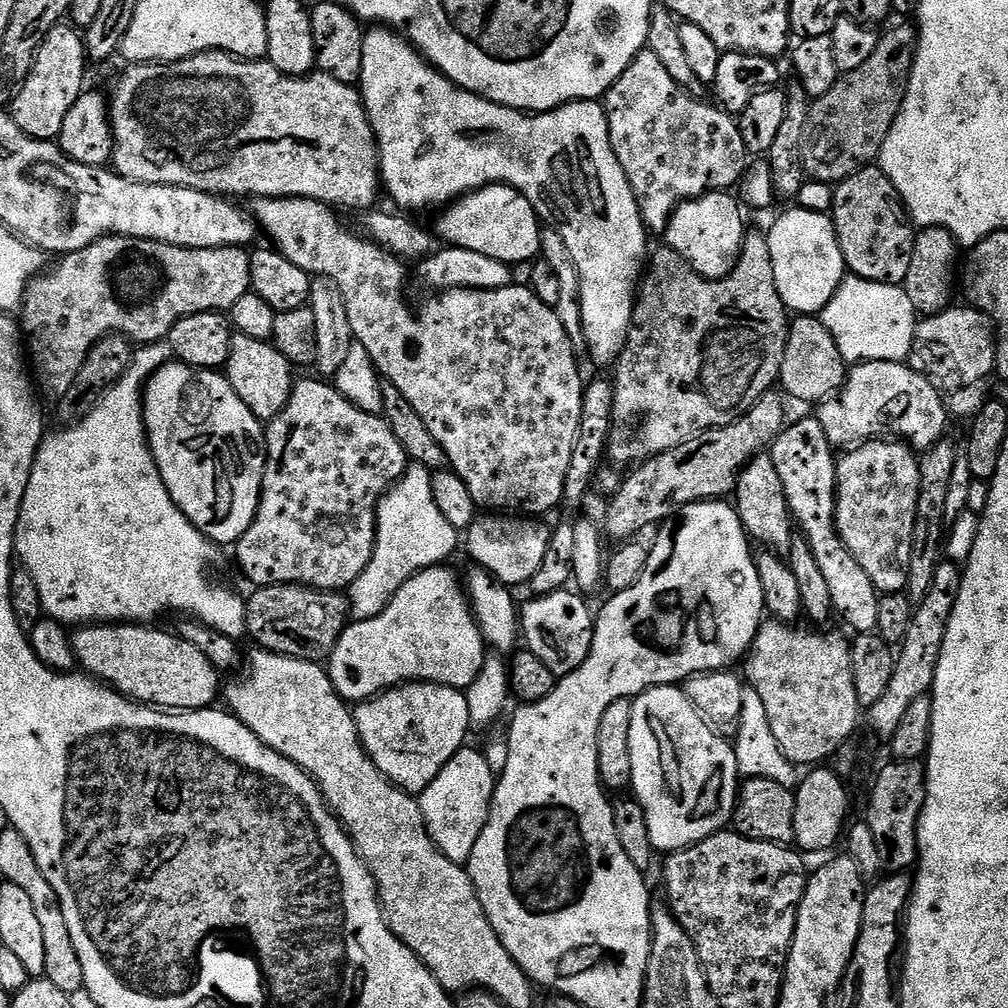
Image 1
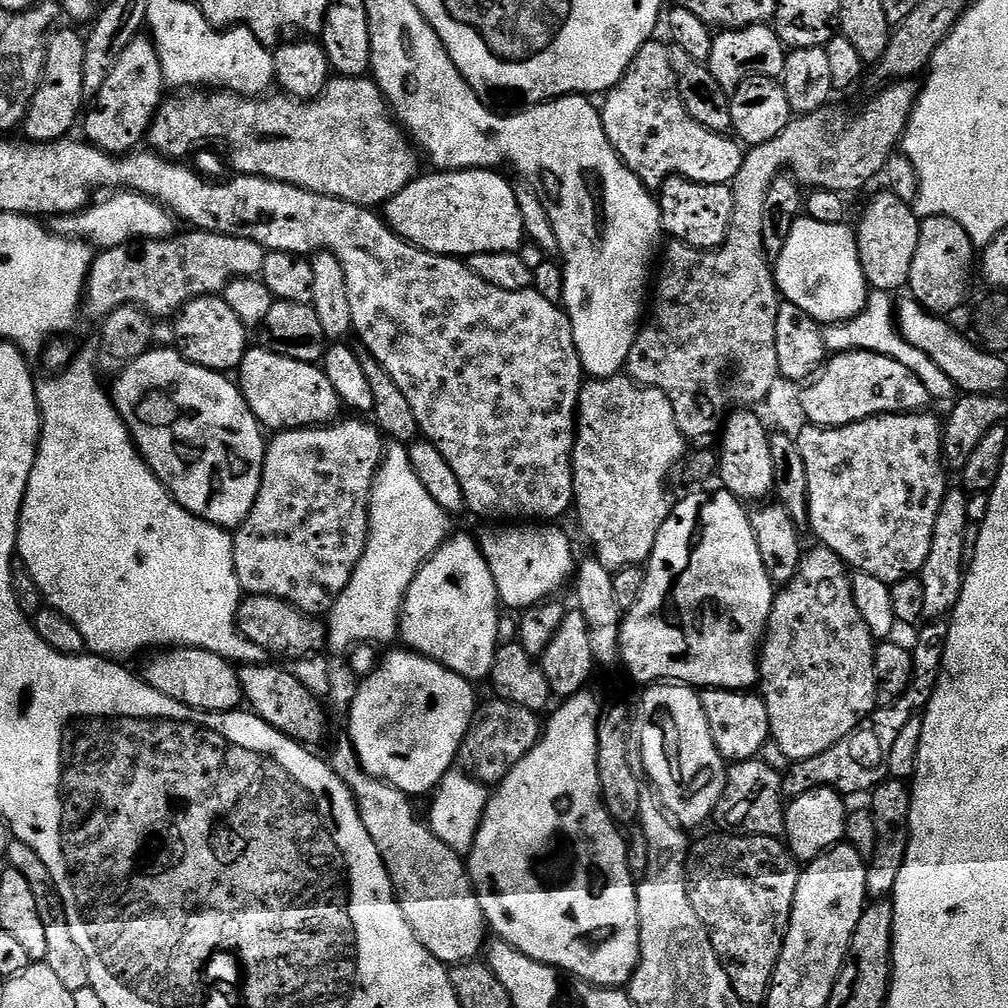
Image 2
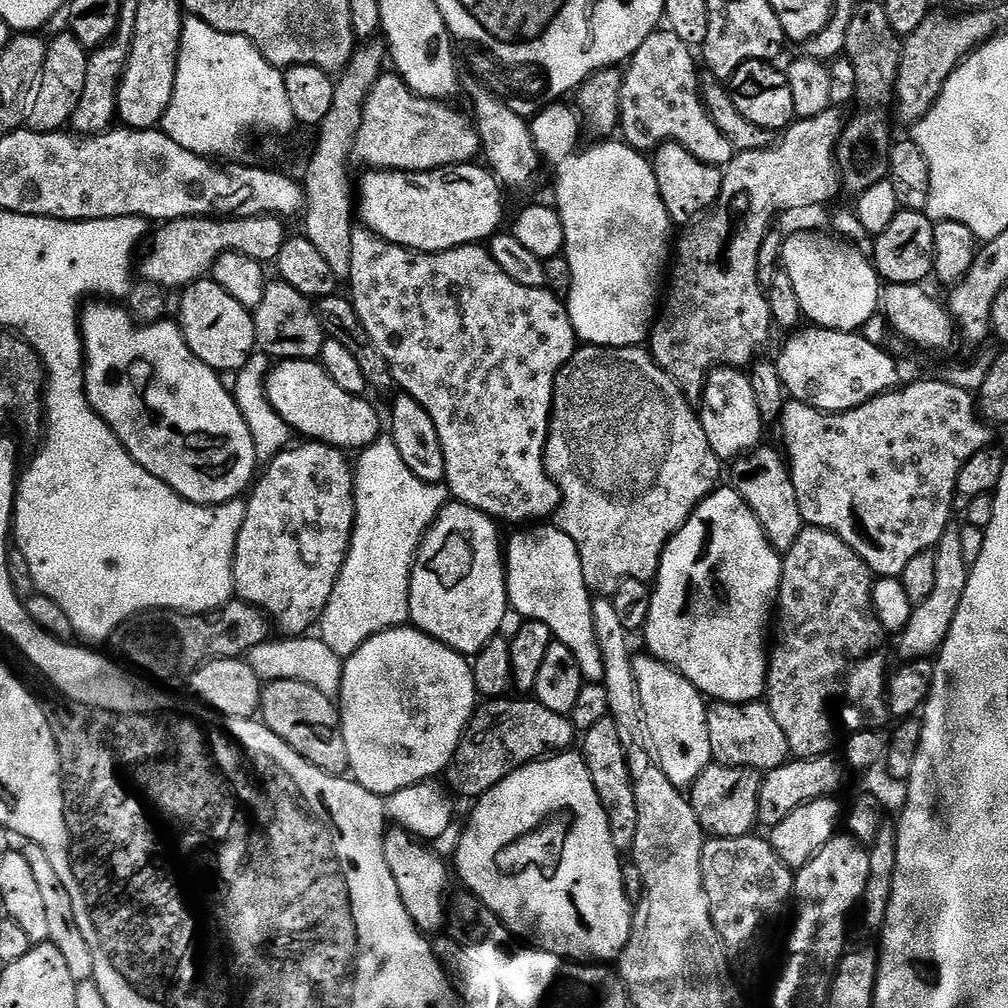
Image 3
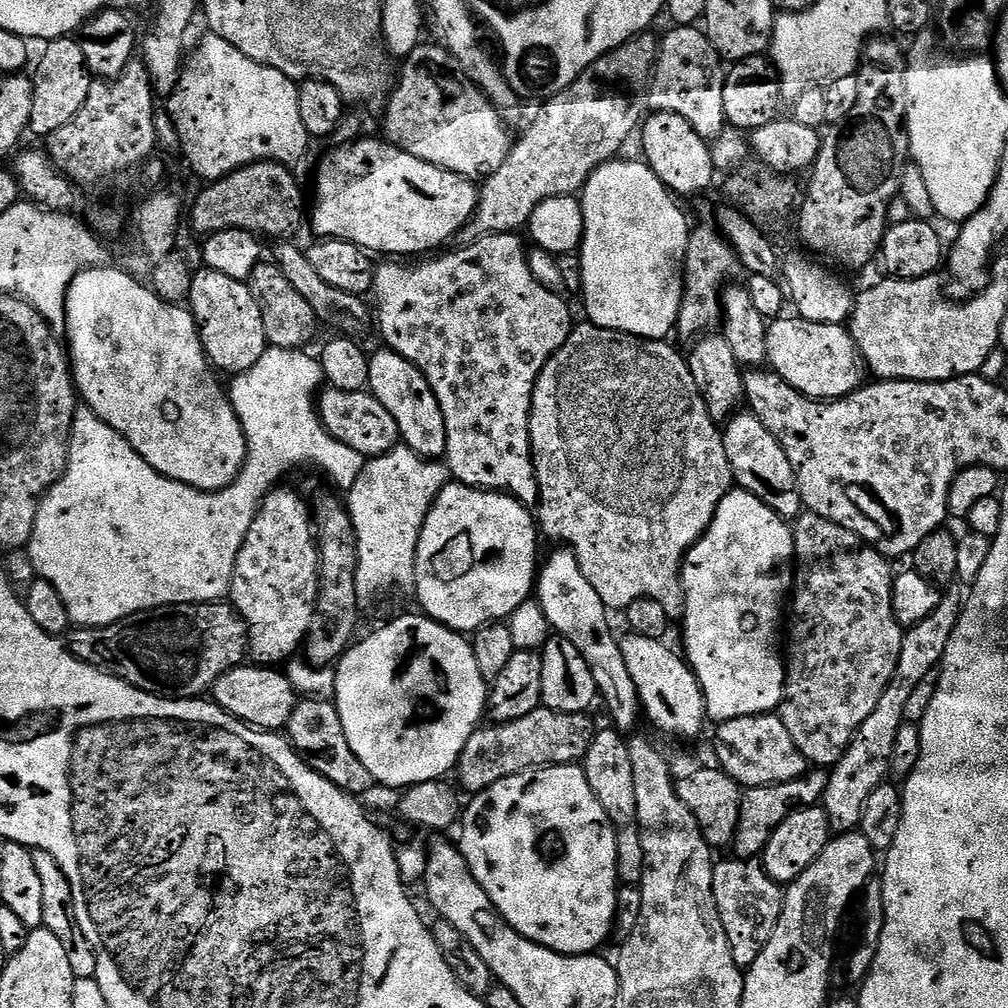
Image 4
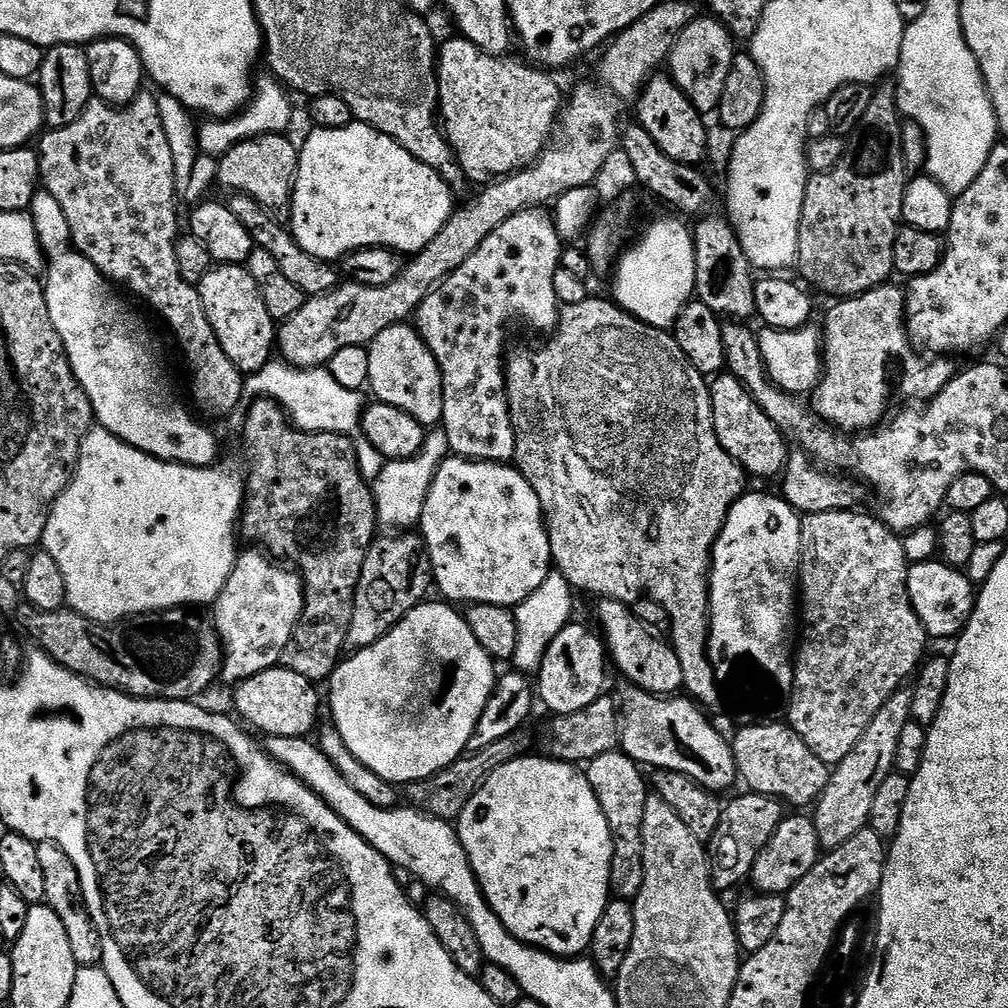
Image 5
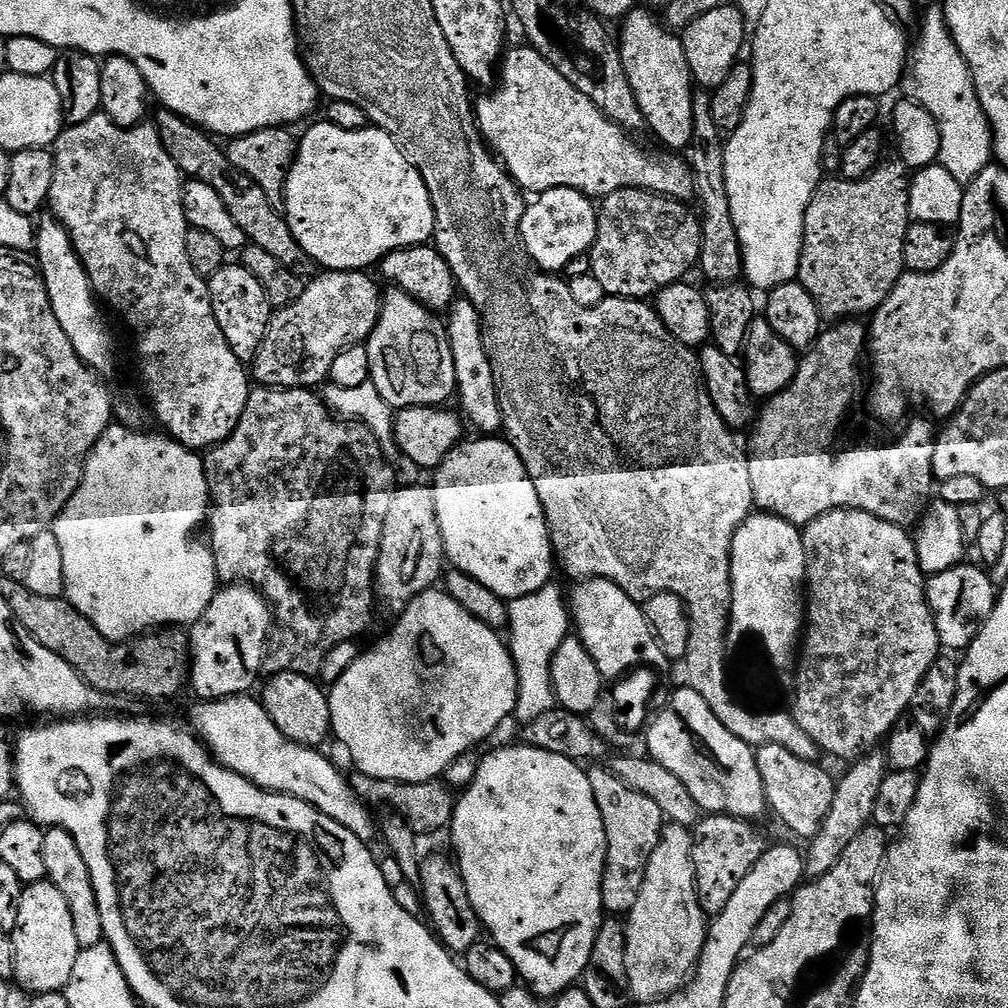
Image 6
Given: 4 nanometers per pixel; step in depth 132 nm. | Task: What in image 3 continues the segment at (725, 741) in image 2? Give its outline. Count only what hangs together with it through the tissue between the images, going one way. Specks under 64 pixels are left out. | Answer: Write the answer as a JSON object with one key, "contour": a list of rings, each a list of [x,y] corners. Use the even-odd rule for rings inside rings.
{"contour":[[[712,702],[707,705],[708,733],[712,758],[718,764],[733,764],[739,768],[753,768],[761,774],[788,763],[790,753],[786,734],[774,719],[767,703],[725,704]]]}

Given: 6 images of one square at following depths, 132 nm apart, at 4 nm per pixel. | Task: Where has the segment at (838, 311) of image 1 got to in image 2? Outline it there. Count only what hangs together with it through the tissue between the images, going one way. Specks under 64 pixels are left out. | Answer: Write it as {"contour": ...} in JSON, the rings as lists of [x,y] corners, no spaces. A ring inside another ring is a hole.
{"contour":[[[873,291],[868,297],[866,306],[854,318],[843,320],[840,324],[827,325],[824,328],[824,344],[829,353],[873,352],[889,356],[902,362],[902,366],[906,366],[906,370],[910,370],[919,378],[922,386],[926,386],[929,397],[933,401],[948,399],[951,401],[958,392],[956,384],[950,378],[946,378],[946,374],[942,374],[942,370],[938,370],[936,363],[926,354],[922,354],[922,350],[914,350],[914,346],[910,346],[904,341],[896,323],[894,300],[893,304],[892,300],[893,297],[887,292]]]}

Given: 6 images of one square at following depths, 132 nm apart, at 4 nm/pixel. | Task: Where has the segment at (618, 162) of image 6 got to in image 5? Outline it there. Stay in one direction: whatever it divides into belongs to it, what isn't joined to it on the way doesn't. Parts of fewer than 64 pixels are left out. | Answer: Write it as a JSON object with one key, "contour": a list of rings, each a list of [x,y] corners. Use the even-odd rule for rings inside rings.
{"contour":[[[463,38],[448,40],[439,45],[438,59],[436,62],[436,77],[438,78],[438,90],[440,91],[440,106],[438,109],[439,119],[442,121],[442,131],[453,152],[456,154],[456,162],[460,169],[464,171],[465,177],[469,181],[480,180],[484,175],[492,176],[488,178],[503,178],[518,172],[522,168],[527,168],[535,164],[540,153],[548,147],[554,136],[554,129],[562,115],[562,96],[560,100],[560,84],[555,80],[551,71],[545,70],[531,62],[525,62],[523,59],[512,60],[508,56],[491,56],[490,53],[474,46],[472,42]]]}

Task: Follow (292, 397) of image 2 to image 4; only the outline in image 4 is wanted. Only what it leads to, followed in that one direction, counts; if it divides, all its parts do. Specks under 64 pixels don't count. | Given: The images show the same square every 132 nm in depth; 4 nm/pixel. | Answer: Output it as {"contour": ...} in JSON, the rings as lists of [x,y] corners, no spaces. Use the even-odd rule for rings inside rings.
{"contour":[[[331,386],[325,387],[318,396],[318,411],[324,429],[331,436],[366,458],[386,454],[401,443],[398,422],[390,418],[390,410],[386,410],[386,406],[382,406],[382,402],[367,390],[343,392]]]}

